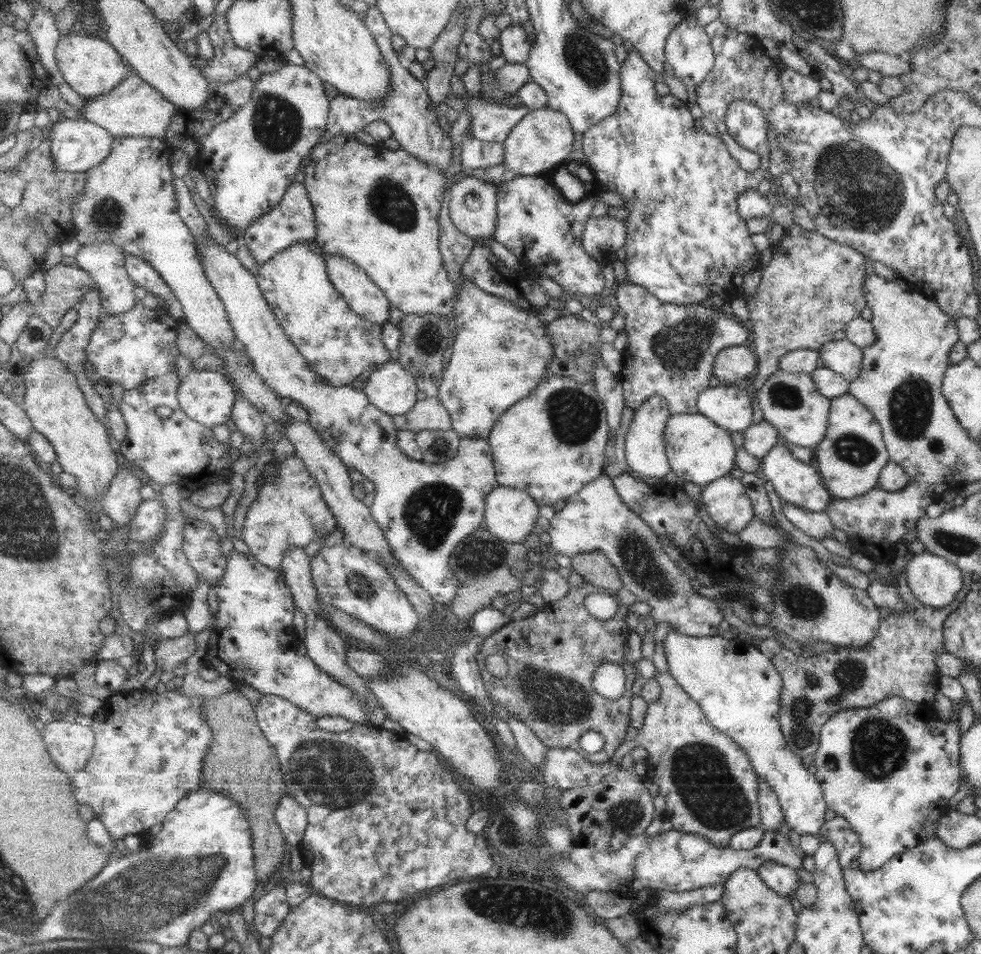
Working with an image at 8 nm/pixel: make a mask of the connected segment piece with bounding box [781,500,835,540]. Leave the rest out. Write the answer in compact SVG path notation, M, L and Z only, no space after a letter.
M784 500L781 501L784 516L786 516L798 530L802 530L804 534L816 540L833 537L835 526L834 523L832 523L832 519L828 516L828 513L812 512L806 508L792 506L792 504L788 504L788 502L784 502Z

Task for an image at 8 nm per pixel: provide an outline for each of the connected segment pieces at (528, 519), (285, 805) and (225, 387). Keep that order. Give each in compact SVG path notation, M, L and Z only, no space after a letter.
M500 486L489 496L486 518L488 529L496 536L512 543L523 543L537 531L540 505L529 492Z
M287 793L277 808L277 821L281 824L290 846L297 852L304 843L308 830L309 810Z
M208 368L194 370L181 380L179 400L194 420L216 428L232 418L238 400L236 391L230 376Z

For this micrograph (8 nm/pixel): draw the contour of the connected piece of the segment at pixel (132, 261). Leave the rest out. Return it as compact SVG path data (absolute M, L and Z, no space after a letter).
M130 255L126 260L126 267L128 267L128 272L132 274L133 281L137 286L166 299L170 303L168 306L170 314L182 323L187 322L188 318L186 318L182 302L178 300L178 296L166 282L166 279L162 277L162 273L150 261L140 256Z

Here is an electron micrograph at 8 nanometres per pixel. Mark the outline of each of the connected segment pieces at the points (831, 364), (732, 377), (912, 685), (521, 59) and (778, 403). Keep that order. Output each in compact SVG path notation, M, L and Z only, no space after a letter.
M848 339L824 343L818 350L818 356L824 367L842 375L849 382L855 380L862 368L862 348Z
M746 345L726 347L714 359L714 372L718 380L727 385L742 382L756 368L756 358Z
M905 570L897 578L899 594L909 604L911 612L880 620L876 636L860 649L838 647L838 652L824 652L804 658L794 655L774 637L766 638L760 644L760 652L772 662L782 679L779 726L786 745L795 755L804 757L815 754L823 725L840 710L874 706L890 696L932 704L940 677L936 658L945 651L943 625L948 616L959 608L963 597L959 594L948 606L932 608L916 601L911 594Z
M511 24L503 30L501 48L504 57L510 64L528 64L532 54L533 42L522 25Z
M778 369L768 377L757 393L761 420L776 428L780 440L784 438L792 446L804 446L816 450L816 446L824 440L828 430L830 399L818 392L810 373Z

